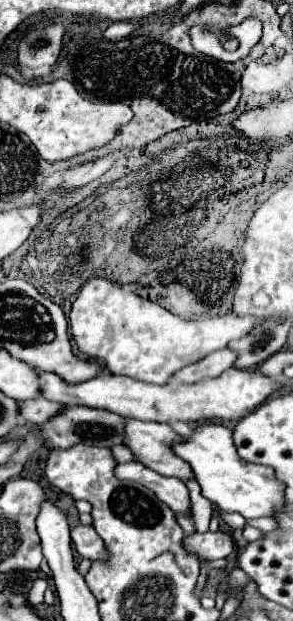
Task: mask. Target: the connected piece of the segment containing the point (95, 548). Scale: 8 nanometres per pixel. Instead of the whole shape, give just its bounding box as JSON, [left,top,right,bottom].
[70,525,106,560]

